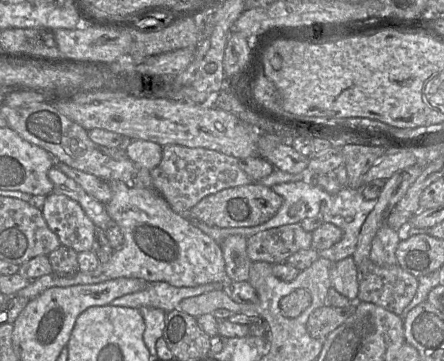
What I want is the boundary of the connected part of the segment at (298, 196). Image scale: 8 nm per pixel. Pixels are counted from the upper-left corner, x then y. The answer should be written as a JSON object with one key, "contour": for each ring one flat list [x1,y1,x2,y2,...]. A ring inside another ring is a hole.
{"contour":[[312,181,282,183,274,185,272,189,284,199,284,202,278,212,271,219,258,226,219,228,210,227,203,222,191,220,190,218,188,219,195,227,221,245,221,243,231,235,241,235,248,239,259,232,269,230,271,228,301,223,302,220,306,218,321,217,324,222,332,223,338,226,343,232,343,237,338,243,328,249,318,251,319,257,326,258,331,262,336,263,354,255,358,245,358,239,362,225,369,213,375,208,377,203,377,200,365,199,359,189,344,187,337,194,332,195,323,190,321,187,315,185],[298,202,302,202,299,212,293,217,289,216,289,208]]}

